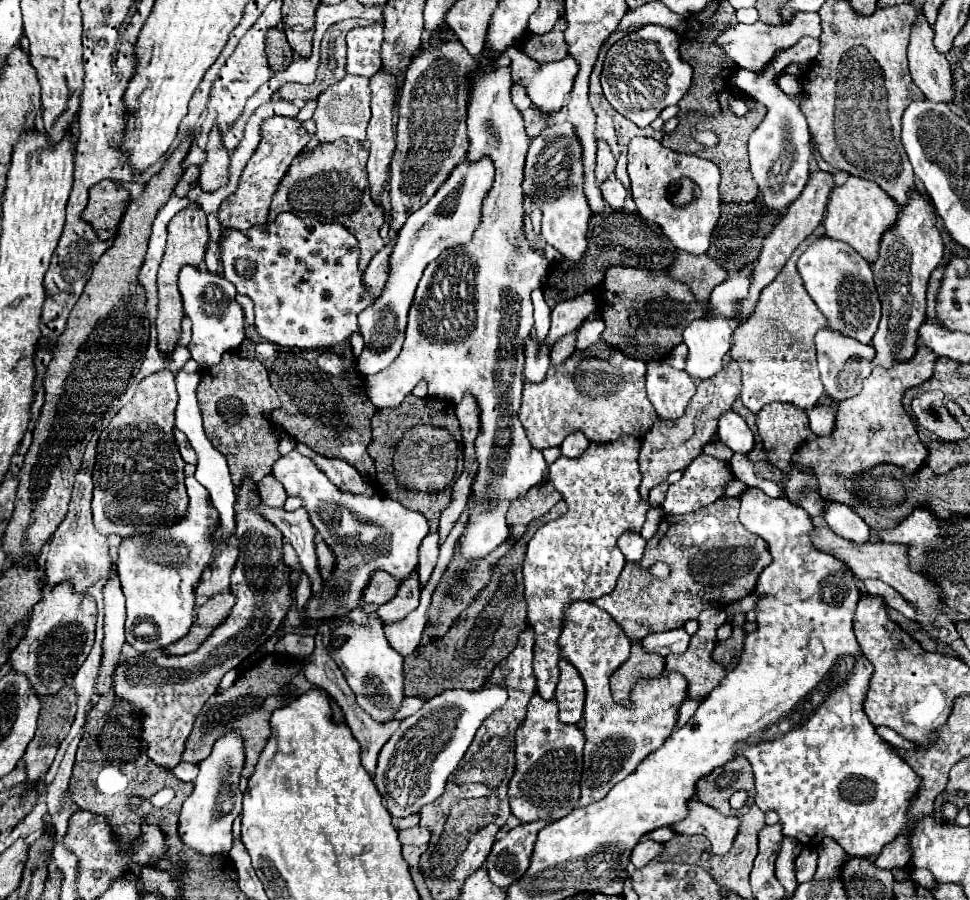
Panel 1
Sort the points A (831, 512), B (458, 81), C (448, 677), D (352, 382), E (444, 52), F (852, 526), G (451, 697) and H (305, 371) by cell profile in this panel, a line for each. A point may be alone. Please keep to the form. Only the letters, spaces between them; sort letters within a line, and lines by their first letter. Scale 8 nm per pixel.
A F
B E
C
D H
G

